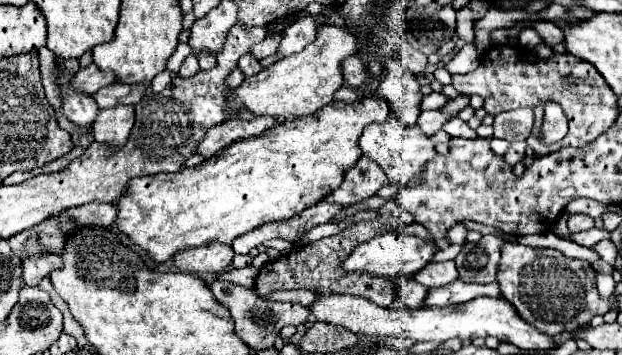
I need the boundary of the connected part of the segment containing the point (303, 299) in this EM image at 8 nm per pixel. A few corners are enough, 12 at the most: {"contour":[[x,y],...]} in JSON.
{"contour":[[280,290],[266,296],[274,302],[310,306],[316,294],[310,290]]}

